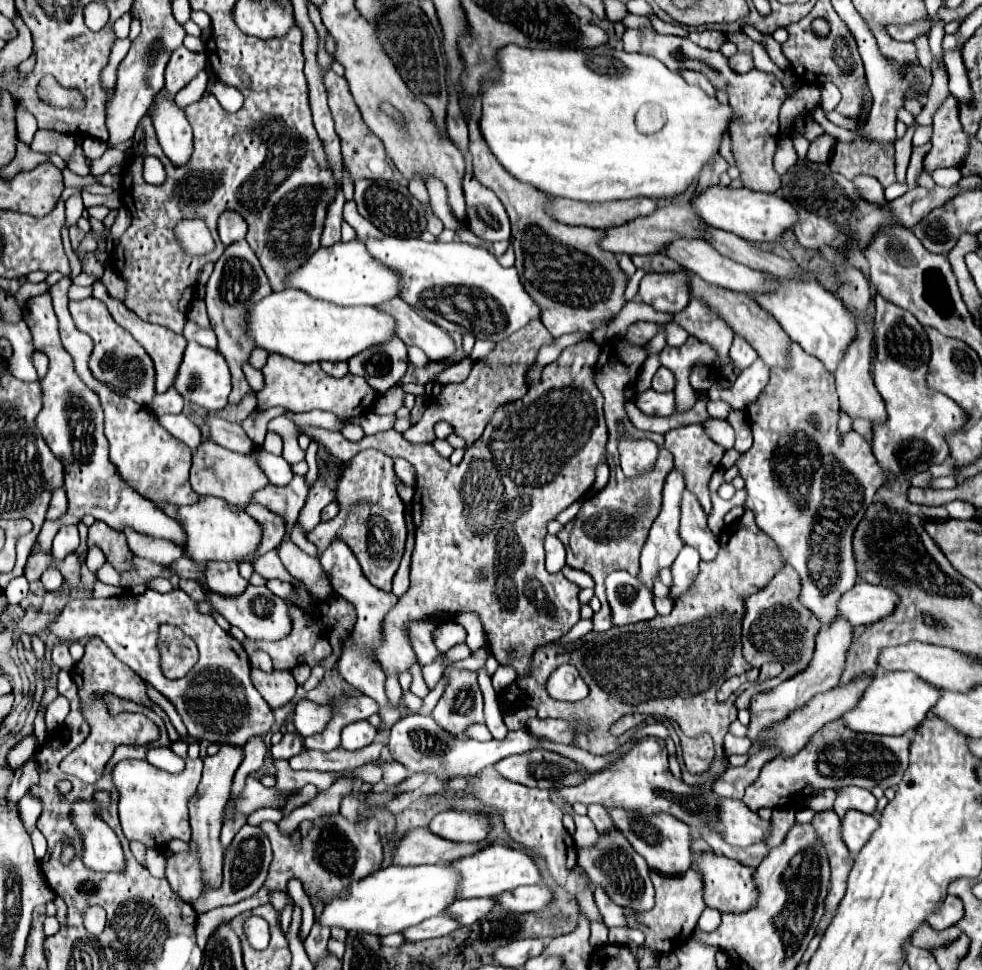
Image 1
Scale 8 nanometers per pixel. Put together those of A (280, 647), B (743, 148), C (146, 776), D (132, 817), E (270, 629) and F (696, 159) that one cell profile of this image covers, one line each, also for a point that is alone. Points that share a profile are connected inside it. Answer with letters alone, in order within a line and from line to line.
A
B
C D
E
F

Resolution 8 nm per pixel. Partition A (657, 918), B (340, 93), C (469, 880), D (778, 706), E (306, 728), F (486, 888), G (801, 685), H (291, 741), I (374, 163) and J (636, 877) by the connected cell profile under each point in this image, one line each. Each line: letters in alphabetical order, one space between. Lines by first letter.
A
B I
C F
D G
E
H
J

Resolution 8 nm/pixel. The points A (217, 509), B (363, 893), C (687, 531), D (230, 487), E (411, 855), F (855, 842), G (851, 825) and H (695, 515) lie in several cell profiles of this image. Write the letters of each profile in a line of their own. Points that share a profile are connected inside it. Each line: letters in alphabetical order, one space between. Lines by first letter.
A
B
C H
D
E
F G

